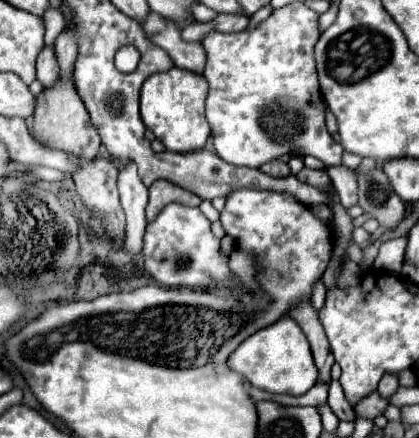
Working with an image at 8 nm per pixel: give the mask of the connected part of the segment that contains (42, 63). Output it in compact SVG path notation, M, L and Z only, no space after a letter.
M44 46L36 60L36 78L44 84L44 88L50 88L58 78L58 72L60 72L60 64L56 50L52 46Z

